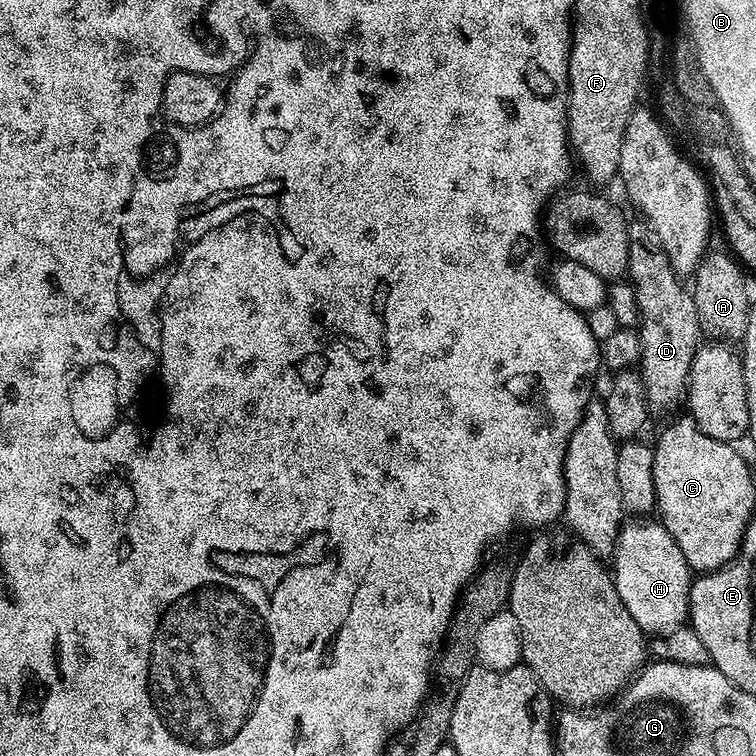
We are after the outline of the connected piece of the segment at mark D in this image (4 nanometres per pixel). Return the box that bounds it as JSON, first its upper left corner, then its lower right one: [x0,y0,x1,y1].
[627,227,702,413]

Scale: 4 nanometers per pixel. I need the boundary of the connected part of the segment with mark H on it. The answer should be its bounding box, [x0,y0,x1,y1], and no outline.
[610,518,694,634]

